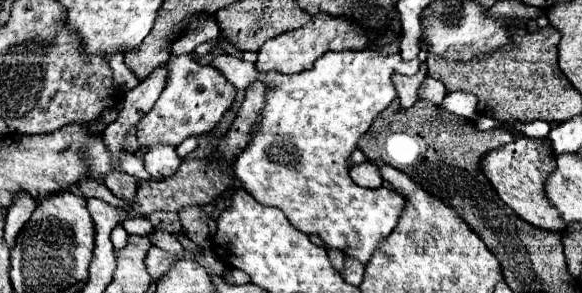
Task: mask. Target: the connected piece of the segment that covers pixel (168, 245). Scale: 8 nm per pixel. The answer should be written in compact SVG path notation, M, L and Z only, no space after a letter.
M155 230L155 232L149 236L149 240L151 240L153 246L169 252L171 256L177 256L177 254L183 250L183 246L181 246L171 234L167 234L167 232L163 232L163 230Z

